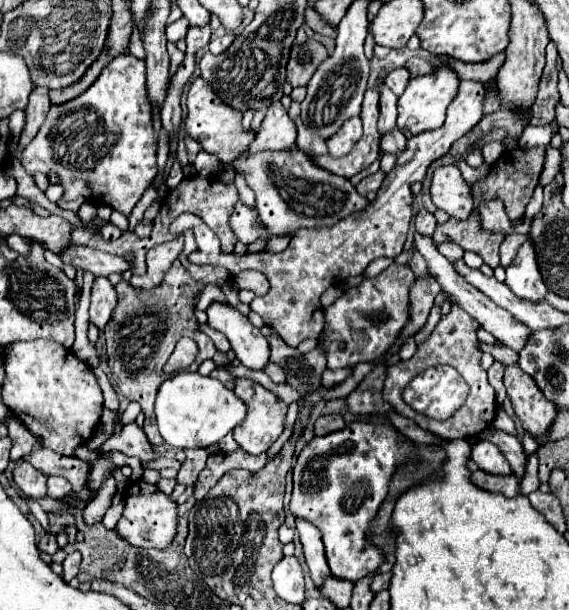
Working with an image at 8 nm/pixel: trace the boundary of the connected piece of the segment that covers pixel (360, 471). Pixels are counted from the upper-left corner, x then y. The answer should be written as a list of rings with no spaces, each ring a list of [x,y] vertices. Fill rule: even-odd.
[[[351,423],[315,441],[307,443],[297,455],[289,509],[295,517],[311,521],[321,531],[333,577],[357,581],[381,563],[381,553],[365,539],[365,531],[387,497],[393,471],[399,463],[413,459],[409,457],[411,447],[397,437],[391,425],[373,423]]]

